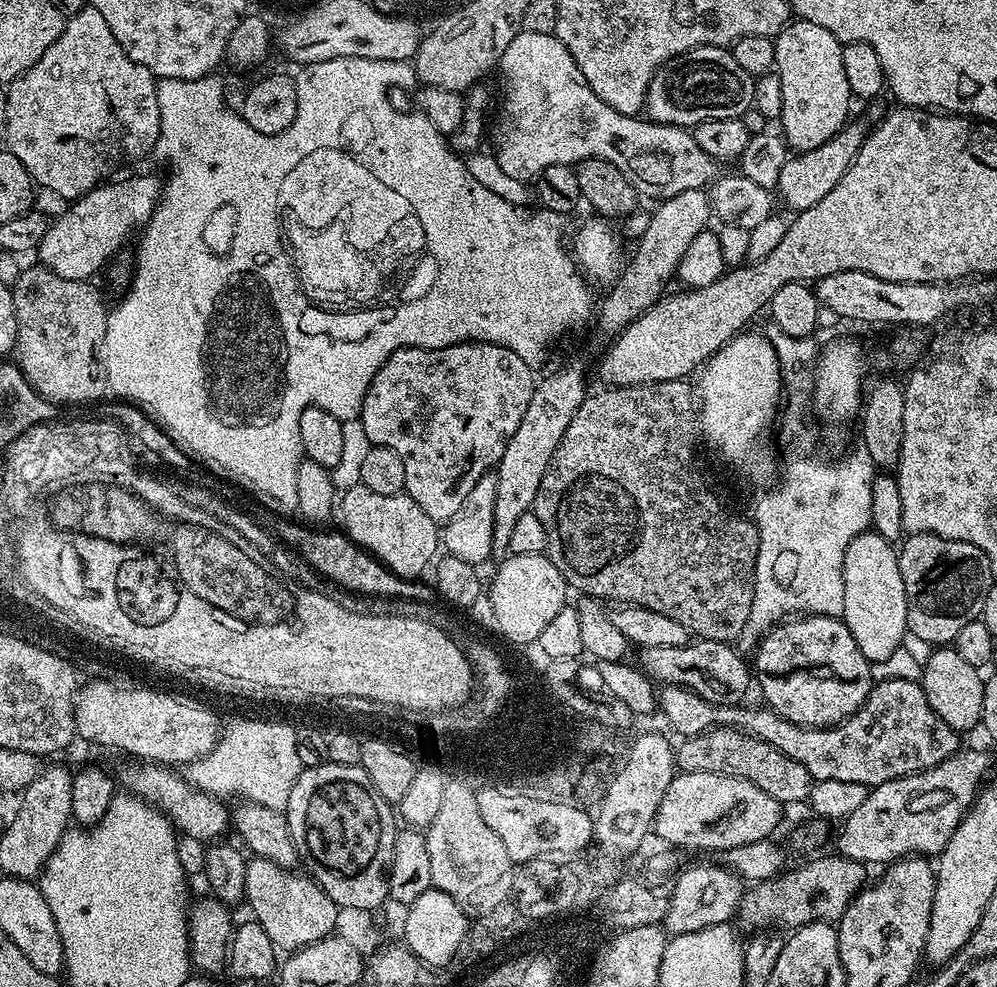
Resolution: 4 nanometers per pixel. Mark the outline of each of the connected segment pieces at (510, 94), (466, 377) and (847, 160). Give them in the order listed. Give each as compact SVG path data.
M520 31L510 46L506 46L498 65L499 72L504 79L504 101L500 104L496 125L490 128L491 151L498 166L502 166L502 171L510 174L510 178L532 182L542 170L546 170L546 166L575 166L582 160L605 160L626 174L641 197L653 196L653 201L659 202L670 199L682 190L707 189L721 175L721 165L710 158L702 146L698 146L689 129L658 124L639 115L627 116L606 106L606 102L590 90L586 78L582 78L582 70L578 70L578 62L570 58L570 50L562 46L555 34Z
M469 342L467 344L455 344L445 348L400 348L374 374L374 378L368 384L366 396L360 407L359 419L366 430L366 438L377 448L389 448L402 458L402 466L406 470L406 486L404 492L415 504L422 506L422 510L437 522L447 522L458 514L462 502L466 502L466 497L470 490L474 490L474 482L478 478L489 475L499 464L510 438L514 438L514 430L518 430L518 422L522 422L522 414L526 414L526 406L530 406L532 392L537 386L537 381L532 380L533 365L522 362L514 350L506 350L497 344L482 344L479 342Z
M849 122L838 134L834 134L834 138L822 142L822 146L789 155L786 166L782 166L782 174L778 174L778 182L774 189L779 203L781 200L786 207L792 208L793 213L798 213L810 210L810 206L822 202L822 198L826 198L826 194L830 194L830 190L838 186L838 178L842 178L842 174L846 174L846 170L854 162L858 150L864 144L865 135L866 128Z

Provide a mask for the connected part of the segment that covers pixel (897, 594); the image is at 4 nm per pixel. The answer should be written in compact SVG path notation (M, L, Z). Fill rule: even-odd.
M874 531L863 532L858 534L858 538L854 538L854 542L850 542L850 546L846 546L846 558L842 566L842 578L844 579L844 614L843 621L845 626L850 630L850 634L854 634L854 642L858 642L858 650L862 650L862 654L869 662L882 662L882 658L887 658L889 654L894 654L896 648L901 647L903 636L908 631L908 611L906 610L906 586L902 582L902 574L900 573L900 557L897 549L886 539L882 538Z

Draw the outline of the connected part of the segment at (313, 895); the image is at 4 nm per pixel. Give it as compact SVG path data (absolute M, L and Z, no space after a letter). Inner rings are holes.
M259 858L249 859L246 866L246 904L252 907L251 915L260 923L262 930L270 934L270 942L274 942L277 949L284 951L285 948L285 953L288 954L333 935L337 931L336 923L342 916L341 909L316 885L315 880L304 874L299 876L298 873L299 871Z

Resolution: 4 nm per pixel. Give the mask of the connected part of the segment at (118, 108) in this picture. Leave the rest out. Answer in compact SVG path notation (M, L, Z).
M86 6L81 12L76 12L73 16L65 19L62 34L58 34L54 46L50 46L50 50L46 50L46 54L42 54L42 58L38 58L38 62L34 62L34 66L30 66L30 70L26 70L17 80L13 80L7 85L8 93L3 97L6 102L6 126L2 130L2 136L8 143L5 144L6 151L14 154L14 158L18 158L18 162L22 162L22 166L26 166L26 170L39 187L41 184L46 191L61 196L64 202L79 200L91 188L99 188L101 184L105 183L113 175L111 172L115 168L120 168L123 164L130 163L131 160L140 160L147 152L149 155L155 149L162 119L162 114L158 110L157 83L157 77L153 76L150 70L146 70L146 66L138 66L138 62L134 62L122 50L122 46L118 46L118 38L114 38L114 30L110 30L110 26L106 26L106 18L102 18L102 14L98 14L98 10Z

